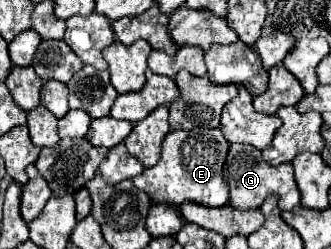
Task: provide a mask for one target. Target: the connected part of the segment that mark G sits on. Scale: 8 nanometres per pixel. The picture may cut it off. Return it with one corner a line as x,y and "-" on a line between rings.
230,144
226,162
224,162
224,182
230,186
230,198
228,204
238,210
254,210
260,208
266,196
276,194
278,196
278,208
280,210
292,210
300,204
300,190
294,182
294,170
290,164
270,166
264,162
262,152
250,144

